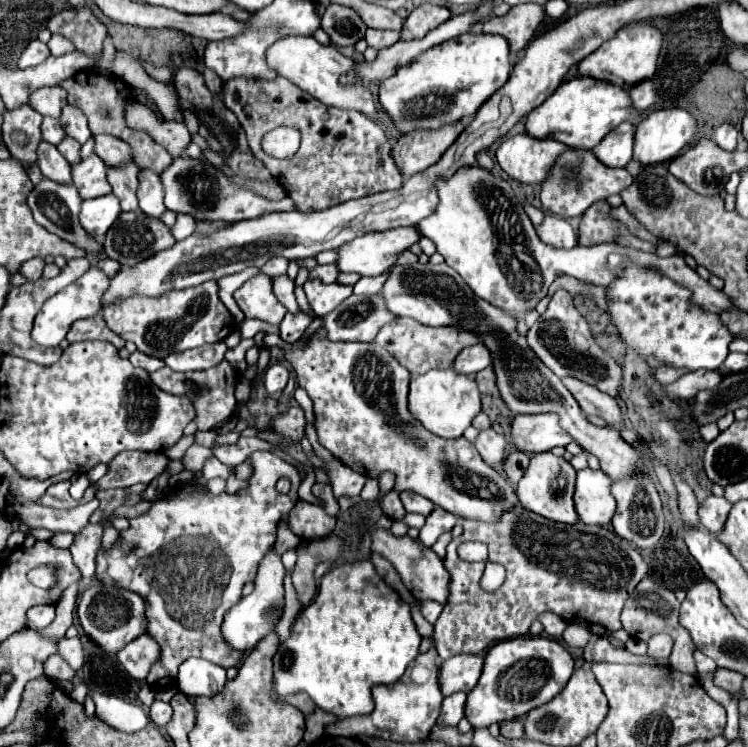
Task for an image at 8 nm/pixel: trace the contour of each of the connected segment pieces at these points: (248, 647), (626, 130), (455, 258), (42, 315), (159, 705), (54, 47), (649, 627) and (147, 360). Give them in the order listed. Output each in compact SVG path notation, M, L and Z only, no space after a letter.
M275 546L271 548L271 552L265 554L263 562L259 564L257 576L255 576L255 588L249 596L241 598L227 614L221 626L221 634L225 638L225 642L237 650L243 652L245 656L257 646L257 642L261 642L267 634L273 632L273 626L279 622L281 618L281 604L283 604L283 578L285 578L285 568L281 564L281 556L275 552Z
M623 122L619 130L611 130L599 146L595 146L593 154L605 164L613 168L625 168L627 162L633 158L633 134L635 128L629 122Z
M479 166L461 168L449 180L437 180L437 190L439 206L431 216L419 222L421 234L437 244L437 252L445 258L445 264L459 272L479 298L495 304L515 318L523 318L529 310L535 310L559 274L569 274L581 282L599 286L611 284L611 278L615 278L615 272L607 266L607 256L611 252L627 256L635 266L651 266L653 270L667 274L673 282L687 286L687 290L691 290L691 302L707 312L731 308L729 298L721 290L711 288L707 280L699 278L681 256L659 258L657 254L619 244L575 246L565 250L541 242L509 182Z
M91 266L79 280L63 288L49 302L45 302L33 324L33 332L31 332L33 340L41 346L59 346L59 342L65 338L65 334L69 332L75 320L97 316L101 312L101 298L107 292L107 278L109 276L105 272L101 272L97 266Z
M155 700L155 702L151 704L151 712L149 712L149 716L151 716L151 722L153 722L155 726L163 728L163 726L171 720L171 714L173 714L173 710L171 710L171 706L169 706L167 702Z
M53 34L51 40L47 42L49 50L53 56L61 56L61 54L67 54L67 52L73 52L75 50L75 44L69 40L69 38L63 38L63 36L57 36Z
M645 578L645 580L639 582L635 592L627 598L623 614L621 614L621 622L623 622L623 628L629 632L631 638L637 638L637 640L643 640L643 642L647 642L653 634L659 634L659 632L671 634L673 640L675 640L675 648L673 648L673 654L671 654L675 670L695 676L697 674L695 658L693 658L695 644L691 640L691 634L679 624L679 606L681 604L671 590L667 590L667 588L651 582L649 578Z
M139 350L131 352L129 360L133 362L133 366L139 366L139 368L143 368L143 370L147 370L147 372L155 372L155 370L159 370L159 368L165 366L163 360L159 360L159 358L151 358L151 356L147 356L147 354L139 352Z

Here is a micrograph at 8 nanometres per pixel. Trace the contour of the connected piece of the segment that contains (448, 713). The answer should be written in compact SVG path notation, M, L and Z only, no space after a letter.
M457 692L457 694L451 694L451 696L443 698L437 726L441 726L441 728L457 726L459 720L463 718L463 712L465 712L465 698L467 698L465 692Z

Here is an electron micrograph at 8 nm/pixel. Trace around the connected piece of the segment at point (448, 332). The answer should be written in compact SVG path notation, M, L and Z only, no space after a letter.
M413 318L393 320L391 324L383 326L375 338L375 344L389 350L399 360L399 364L405 366L411 374L425 374L427 370L433 370L433 368L447 368L453 364L453 360L457 358L457 354L463 348L477 344L477 342L479 342L479 336L475 336L473 332L451 328L451 326L433 328L433 326L421 324Z

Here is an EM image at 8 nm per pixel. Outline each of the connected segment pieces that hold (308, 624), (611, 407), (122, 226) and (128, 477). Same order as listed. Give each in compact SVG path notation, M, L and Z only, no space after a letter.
M359 560L353 564L335 566L323 576L315 600L293 622L287 642L279 646L273 658L273 684L281 696L307 692L321 710L335 714L337 718L369 714L373 710L371 688L381 682L385 684L399 680L409 662L417 658L419 644L421 636L411 618L411 606L403 602L389 584L385 584L371 562Z
M563 378L563 384L575 396L575 400L579 402L579 406L587 416L597 414L597 416L603 416L609 426L615 426L615 428L623 426L623 416L615 398L609 398L601 390L595 390L595 386L579 382L575 378Z
M121 212L119 218L113 222L111 230L107 230L105 240L103 240L103 250L109 258L117 260L121 266L135 266L151 256L155 256L159 250L167 250L169 246L175 244L175 238L171 236L169 228L147 214L139 212Z
M125 450L109 462L107 474L97 482L91 482L91 486L95 488L95 492L99 492L109 488L127 488L137 482L149 484L167 468L167 464L169 458L163 452Z

